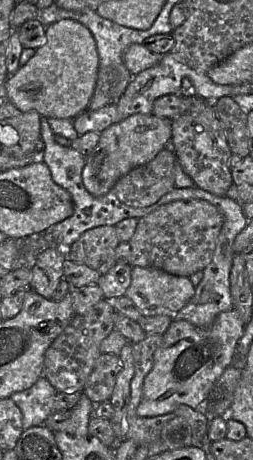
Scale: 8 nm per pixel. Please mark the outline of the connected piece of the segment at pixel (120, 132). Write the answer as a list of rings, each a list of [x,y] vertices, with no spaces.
[[[133,114],[102,131],[97,146],[86,156],[82,171],[82,181],[87,191],[95,197],[105,195],[122,176],[152,161],[171,140],[171,122],[153,114]]]

